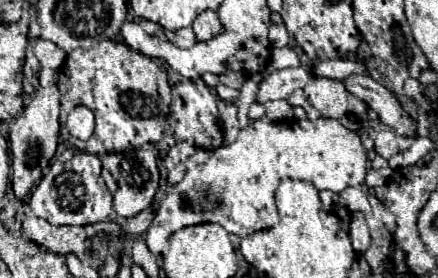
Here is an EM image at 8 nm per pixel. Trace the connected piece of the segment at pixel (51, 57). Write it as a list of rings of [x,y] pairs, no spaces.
[[[36,40],[32,44],[32,50],[34,50],[34,56],[38,58],[40,66],[50,68],[50,70],[56,70],[64,60],[64,52],[56,44],[52,44],[48,40]]]

